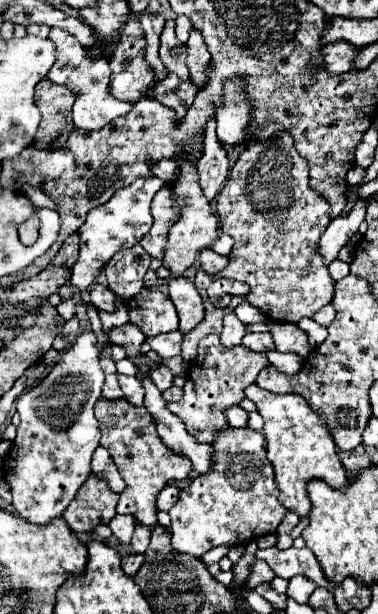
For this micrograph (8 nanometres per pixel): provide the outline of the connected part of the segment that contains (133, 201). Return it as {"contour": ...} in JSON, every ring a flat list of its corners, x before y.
{"contour":[[155,176,133,182,131,186,117,190,109,202,95,206,93,210,87,212,85,224,77,230,77,234,81,238,81,244,79,244,81,248,79,248,79,260,75,262,75,266,71,270,73,286,77,286,79,290,87,290,97,280,99,270,105,266,105,262,109,262,109,258,117,250,131,248,151,230,151,224,153,224,151,200,163,186,165,186,165,182,161,182]]}

